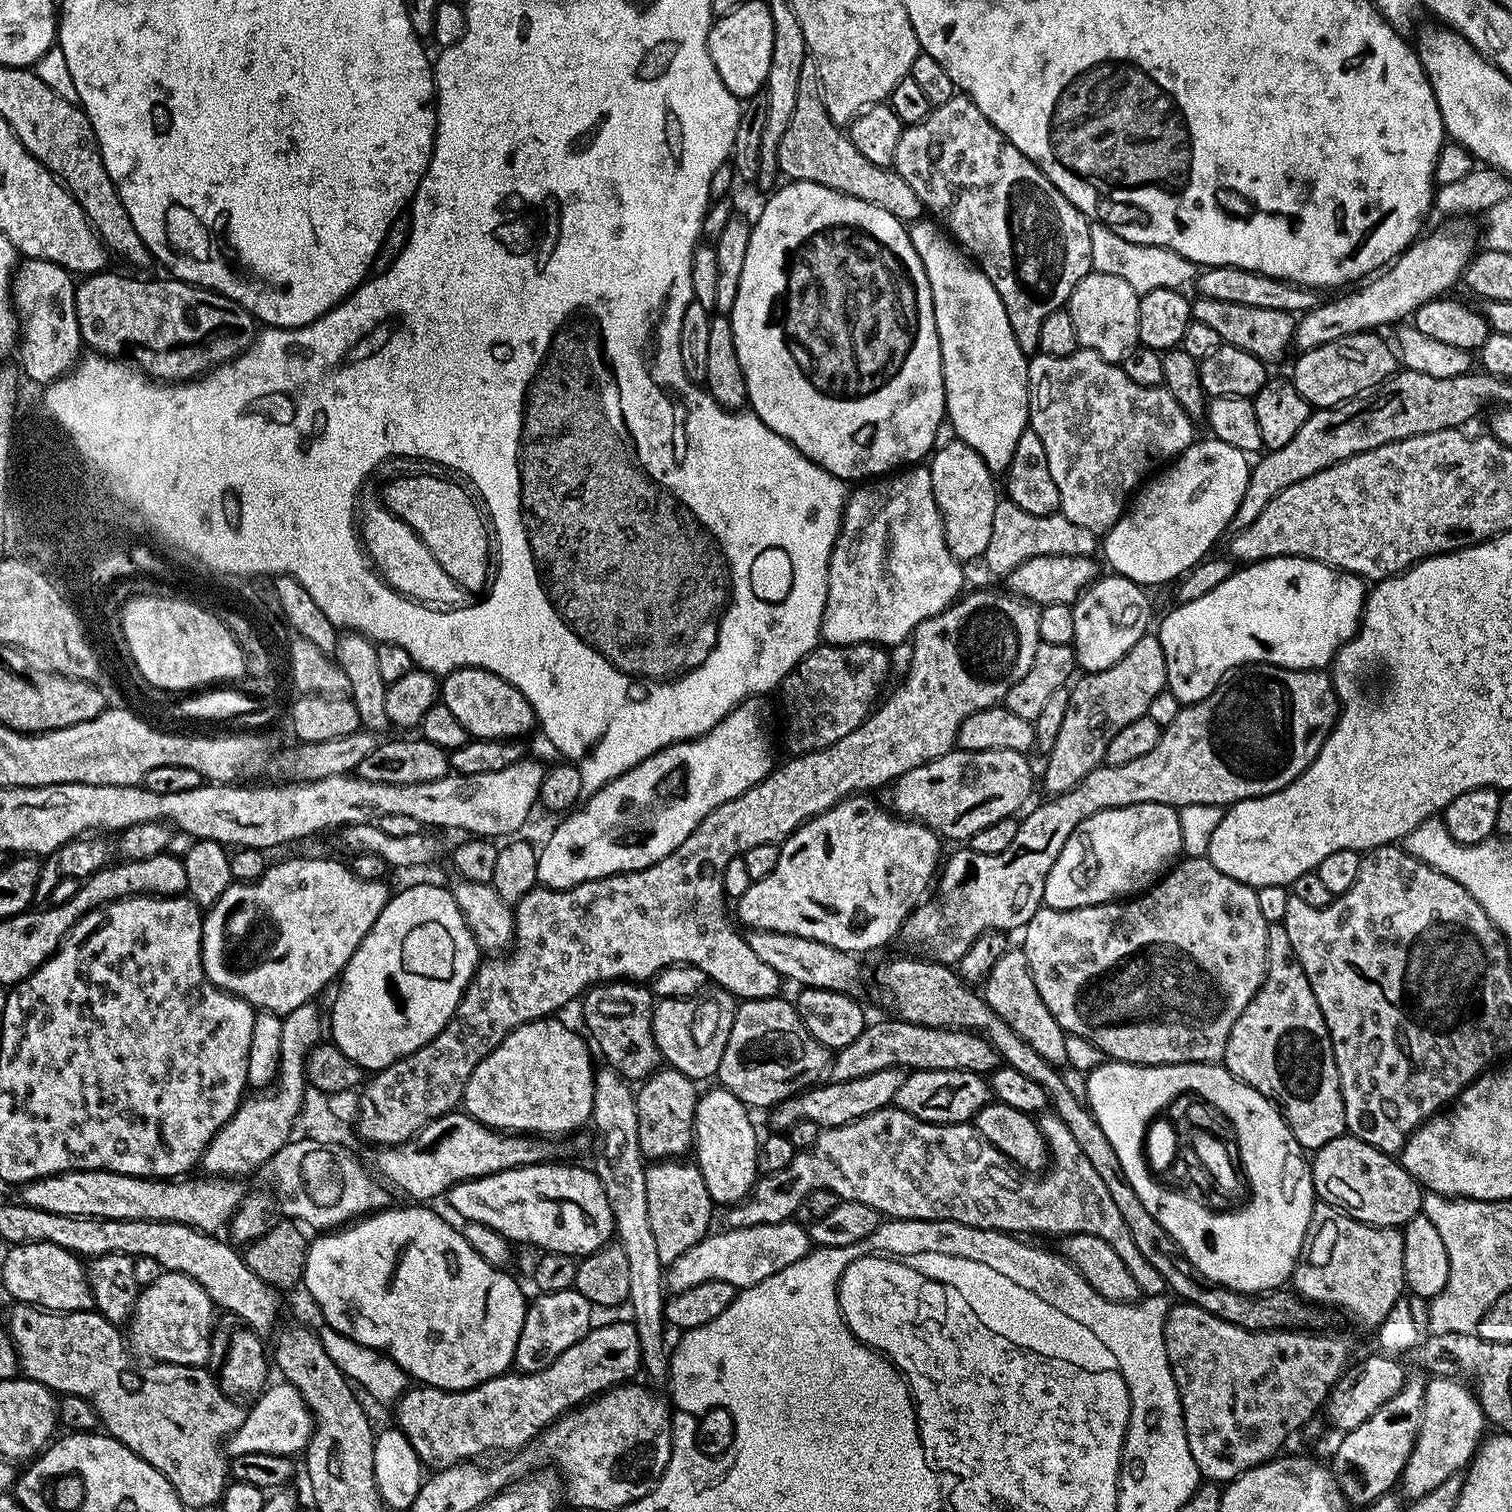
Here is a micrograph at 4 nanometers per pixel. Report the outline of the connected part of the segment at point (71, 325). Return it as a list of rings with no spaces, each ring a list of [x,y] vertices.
[[[25,259],[12,277],[12,307],[22,344],[24,340],[18,361],[23,375],[39,386],[47,386],[61,376],[67,376],[82,356],[73,273],[54,262]]]

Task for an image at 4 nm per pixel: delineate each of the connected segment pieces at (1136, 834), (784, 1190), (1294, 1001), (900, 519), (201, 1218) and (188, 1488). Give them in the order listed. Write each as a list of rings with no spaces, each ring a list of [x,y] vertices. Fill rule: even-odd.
[[[1131,804],[1125,808],[1102,810],[1086,818],[1086,822],[1082,822],[1074,830],[1074,834],[1066,838],[1062,854],[1058,854],[1058,862],[1054,862],[1046,878],[1044,904],[1058,910],[1070,910],[1107,904],[1129,894],[1139,894],[1165,875],[1181,852],[1182,828],[1177,809],[1165,804]]]
[[[889,1106],[878,1110],[874,1114],[866,1114],[866,1118],[858,1118],[854,1122],[842,1125],[840,1128],[821,1130],[812,1146],[797,1151],[796,1156],[790,1162],[790,1166],[786,1166],[777,1172],[761,1175],[752,1187],[746,1202],[733,1204],[727,1209],[728,1222],[726,1224],[728,1228],[745,1228],[746,1226],[758,1226],[759,1224],[783,1224],[795,1217],[802,1198],[806,1198],[806,1194],[810,1194],[810,1190],[834,1190],[834,1194],[840,1197],[841,1200],[862,1202],[862,1206],[870,1206],[874,1210],[878,1210],[881,1217],[894,1220],[952,1220],[955,1224],[965,1224],[971,1228],[988,1228],[991,1232],[1006,1232],[1009,1234],[1045,1232],[1048,1236],[1056,1236],[1055,1238],[1063,1238],[1074,1232],[1095,1232],[1098,1238],[1102,1238],[1106,1242],[1110,1242],[1110,1246],[1114,1246],[1115,1252],[1118,1253],[1118,1258],[1122,1258],[1122,1262],[1126,1262],[1130,1274],[1134,1274],[1134,1278],[1138,1282],[1138,1286],[1144,1296],[1161,1295],[1166,1288],[1162,1274],[1158,1274],[1158,1270],[1154,1270],[1154,1266],[1150,1266],[1150,1262],[1146,1262],[1146,1258],[1142,1258],[1142,1253],[1138,1250],[1138,1246],[1134,1246],[1134,1238],[1130,1238],[1130,1230],[1126,1230],[1126,1222],[1122,1222],[1122,1214],[1118,1214],[1118,1206],[1114,1206],[1113,1200],[1110,1199],[1110,1190],[1106,1190],[1106,1182],[1102,1182],[1102,1178],[1098,1178],[1094,1166],[1090,1166],[1090,1161],[1086,1158],[1086,1154],[1082,1154],[1082,1149],[1078,1147],[1078,1144],[1064,1144],[1064,1148],[1060,1148],[1060,1160],[1054,1156],[1051,1157],[1051,1170],[1052,1177],[1049,1180],[1043,1180],[1043,1175],[1029,1174],[1022,1168],[1017,1167],[1008,1159],[1006,1154],[1000,1153],[994,1145],[991,1145],[971,1123],[931,1124],[906,1114],[901,1108]]]
[[[1283,924],[1268,925],[1266,950],[1268,969],[1264,981],[1252,995],[1252,1001],[1246,1006],[1246,1010],[1242,1010],[1238,1022],[1234,1022],[1234,1030],[1230,1030],[1222,1064],[1230,1075],[1258,1090],[1258,1094],[1275,1104],[1301,1148],[1315,1150],[1346,1132],[1338,1066],[1334,1062],[1334,1050],[1330,1034],[1326,1030],[1326,1022],[1322,1018],[1322,1010],[1318,1006],[1318,998],[1314,998],[1314,990],[1310,990],[1306,970],[1302,970],[1294,946],[1290,946],[1290,934],[1286,934]]]
[[[908,466],[887,478],[865,483],[847,497],[840,534],[828,563],[828,605],[820,623],[826,644],[879,644],[893,646],[909,639],[916,627],[944,612],[961,595],[964,572],[946,546],[944,519],[934,502],[927,466]]]
[[[102,1170],[60,1172],[57,1176],[44,1176],[41,1180],[31,1180],[23,1185],[19,1189],[19,1199],[35,1208],[50,1210],[50,1214],[89,1216],[103,1220],[174,1222],[214,1234],[231,1221],[231,1216],[246,1192],[235,1179],[201,1177],[198,1180],[165,1180],[114,1174]]]
[[[19,1302],[11,1306],[12,1313],[8,1316],[6,1327],[16,1348],[19,1371],[27,1379],[45,1384],[53,1393],[77,1396],[90,1402],[100,1416],[107,1435],[121,1440],[131,1452],[137,1452],[143,1460],[150,1462],[150,1466],[157,1468],[168,1479],[170,1486],[174,1486],[185,1509],[219,1505],[230,1480],[230,1460],[222,1445],[238,1430],[238,1426],[242,1426],[246,1408],[225,1394],[219,1383],[208,1384],[207,1367],[144,1362],[139,1368],[133,1353],[126,1347],[121,1329],[95,1310],[61,1314]]]

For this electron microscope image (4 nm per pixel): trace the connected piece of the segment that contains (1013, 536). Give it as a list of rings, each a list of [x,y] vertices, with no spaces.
[[[1007,498],[997,499],[994,506],[994,527],[990,533],[990,542],[986,545],[982,557],[994,575],[1007,577],[1022,562],[1030,562],[1030,558],[1039,556],[1092,556],[1098,548],[1097,533],[1086,530],[1086,526],[1077,526],[1070,518],[1062,515],[1039,516],[1026,514],[1016,503]]]

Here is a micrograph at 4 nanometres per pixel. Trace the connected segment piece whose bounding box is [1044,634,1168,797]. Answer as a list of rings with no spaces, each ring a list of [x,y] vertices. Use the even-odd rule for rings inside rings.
[[[1146,634],[1142,638],[1138,638],[1138,642],[1134,642],[1134,646],[1130,646],[1130,650],[1126,650],[1126,654],[1122,654],[1122,658],[1118,658],[1118,662],[1114,662],[1114,666],[1110,666],[1106,670],[1084,674],[1081,677],[1080,681],[1078,681],[1079,679],[1075,681],[1076,688],[1071,689],[1072,703],[1066,706],[1066,718],[1062,722],[1058,738],[1051,750],[1046,753],[1048,765],[1044,768],[1044,788],[1048,791],[1049,797],[1070,790],[1082,778],[1086,778],[1086,774],[1090,774],[1090,770],[1100,767],[1104,763],[1106,746],[1110,746],[1110,738],[1114,738],[1114,734],[1118,734],[1118,730],[1130,726],[1130,722],[1146,716],[1150,710],[1150,702],[1154,702],[1154,698],[1158,698],[1158,694],[1165,691],[1168,683],[1166,654],[1162,650],[1159,635]]]

